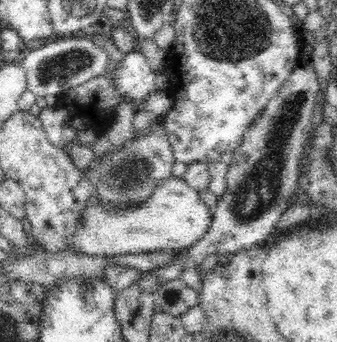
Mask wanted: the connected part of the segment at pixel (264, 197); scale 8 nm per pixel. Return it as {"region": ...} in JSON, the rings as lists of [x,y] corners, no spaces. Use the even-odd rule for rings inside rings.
{"region":[[[303,60],[280,90],[265,104],[252,126],[242,135],[241,143],[232,152],[227,168],[227,187],[213,209],[210,230],[171,263],[147,271],[132,284],[142,292],[156,292],[162,284],[180,279],[186,268],[200,266],[212,254],[232,254],[264,245],[277,235],[272,234],[280,216],[288,210],[290,196],[298,188],[298,172],[306,136],[312,130],[312,113],[320,91],[318,76],[310,61]]]}

